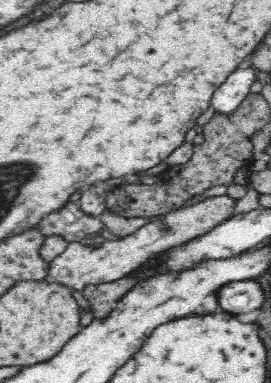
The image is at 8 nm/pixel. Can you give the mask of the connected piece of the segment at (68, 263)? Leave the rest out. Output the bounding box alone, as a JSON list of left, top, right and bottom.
[43,196,234,294]

